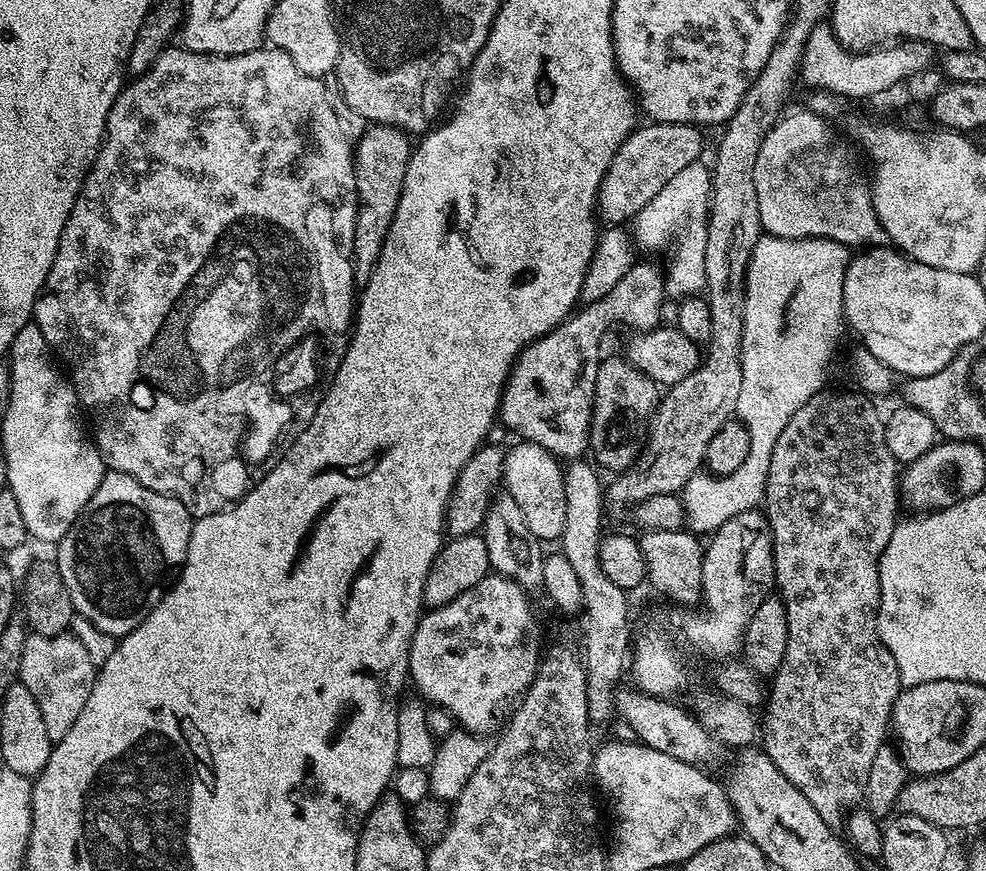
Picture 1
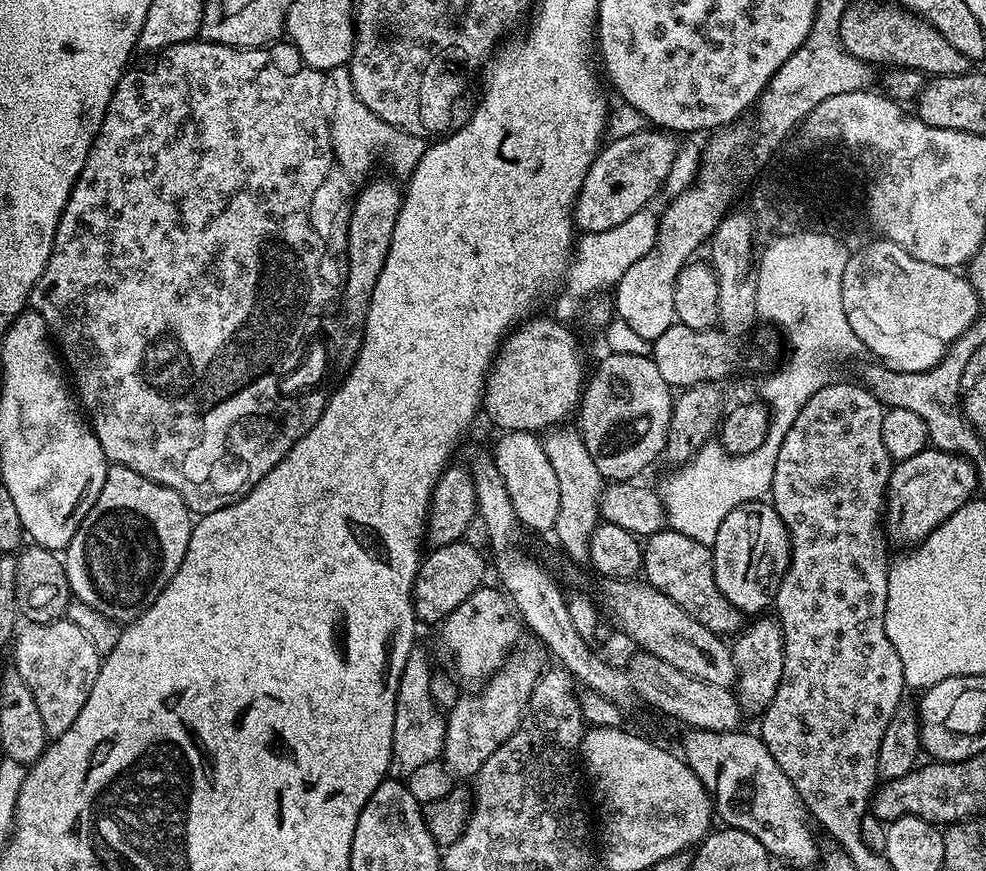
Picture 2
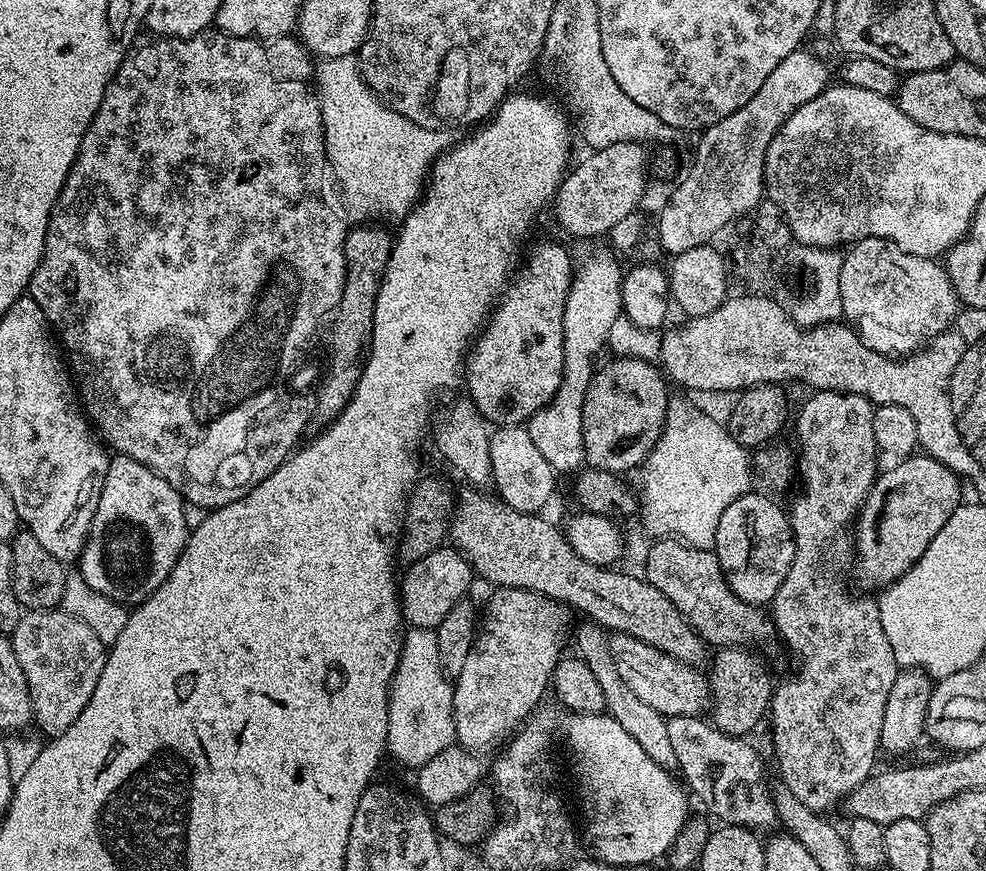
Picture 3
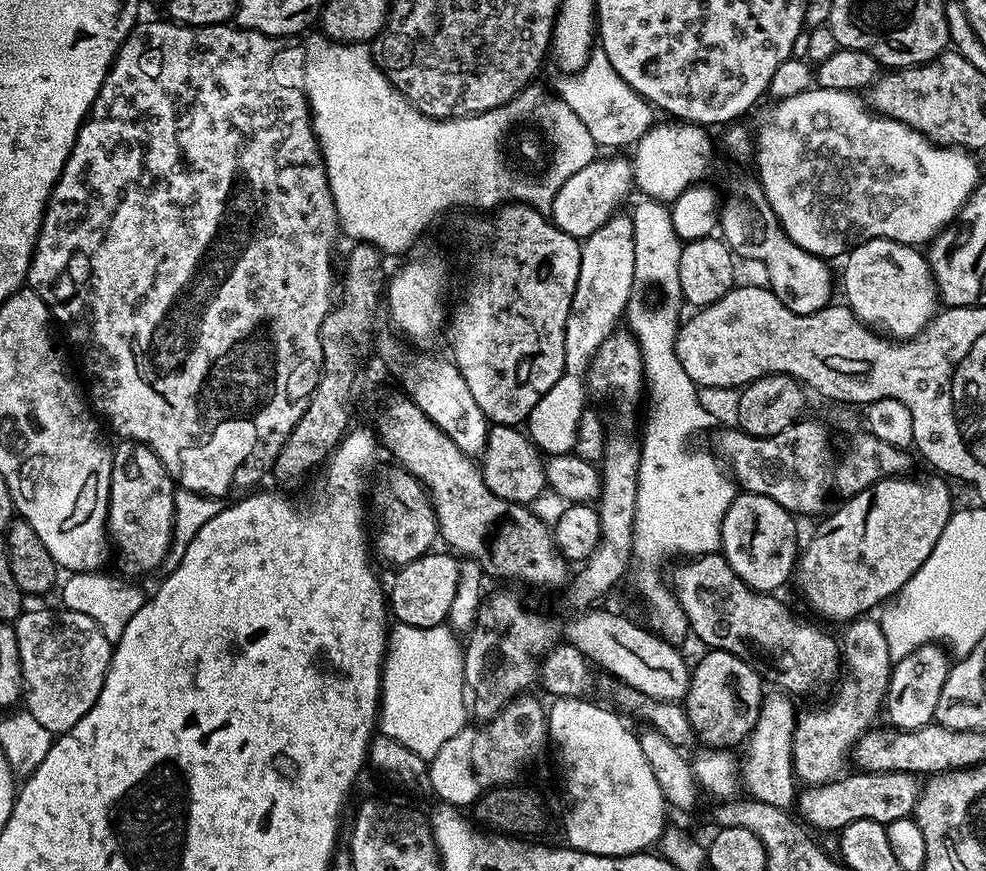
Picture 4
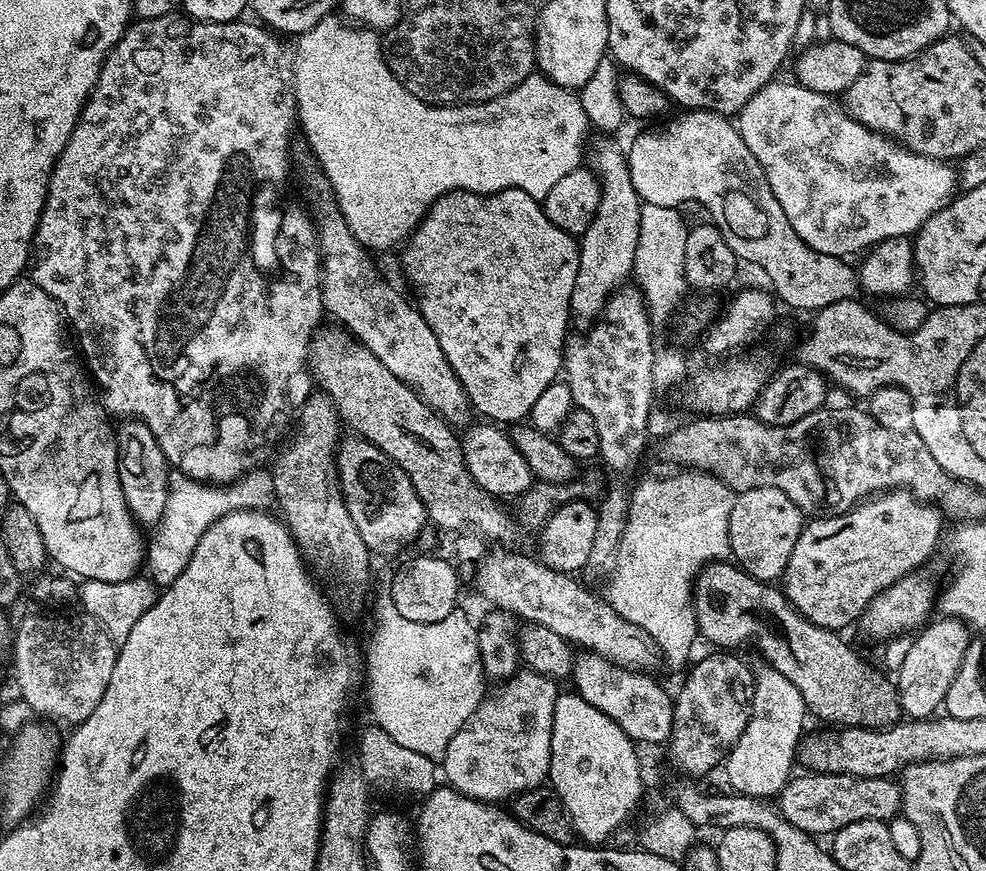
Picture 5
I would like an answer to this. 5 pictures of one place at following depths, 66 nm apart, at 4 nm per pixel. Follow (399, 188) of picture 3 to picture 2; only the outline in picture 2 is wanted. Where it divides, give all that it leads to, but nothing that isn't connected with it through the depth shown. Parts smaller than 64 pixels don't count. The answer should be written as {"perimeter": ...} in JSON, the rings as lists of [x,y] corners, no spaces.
{"perimeter":[[[340,70],[336,76],[336,105],[331,105],[332,125],[332,149],[336,155],[336,161],[344,167],[345,172],[368,172],[375,166],[376,160],[385,160],[400,178],[407,178],[418,166],[426,147],[423,136],[412,136],[401,128],[390,126],[378,118],[366,106],[362,106],[360,99],[352,93],[352,79],[347,71]]]}

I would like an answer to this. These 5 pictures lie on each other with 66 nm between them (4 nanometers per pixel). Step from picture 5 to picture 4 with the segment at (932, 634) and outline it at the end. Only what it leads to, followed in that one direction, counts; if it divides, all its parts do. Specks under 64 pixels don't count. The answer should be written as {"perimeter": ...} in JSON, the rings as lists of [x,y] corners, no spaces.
{"perimeter":[[[927,644],[910,653],[906,658],[895,661],[892,666],[892,677],[888,680],[887,723],[902,732],[918,730],[922,726],[933,723],[936,719],[938,697],[942,694],[942,686],[946,686],[949,667],[949,653],[938,644]]]}

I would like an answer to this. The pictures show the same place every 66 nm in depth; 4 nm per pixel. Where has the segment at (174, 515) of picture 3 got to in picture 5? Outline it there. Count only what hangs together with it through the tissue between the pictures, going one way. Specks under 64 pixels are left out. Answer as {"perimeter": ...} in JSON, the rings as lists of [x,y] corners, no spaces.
{"perimeter":[[[125,419],[124,424],[115,429],[116,453],[118,454],[118,478],[122,486],[122,494],[126,498],[126,506],[132,511],[137,525],[156,526],[162,518],[166,507],[170,465],[162,454],[162,446],[158,446],[158,438],[150,434],[150,430],[142,421]]]}

